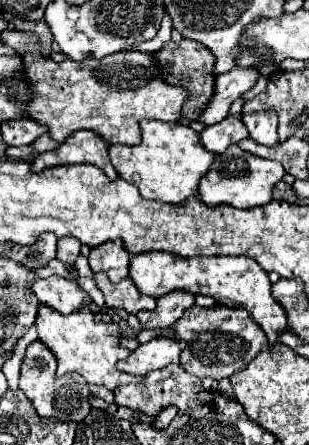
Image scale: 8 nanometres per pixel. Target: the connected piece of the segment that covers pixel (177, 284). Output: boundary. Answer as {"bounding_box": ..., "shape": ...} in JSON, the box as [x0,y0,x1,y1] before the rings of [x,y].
{"bounding_box":[130,251,286,345],"shape":[[[150,251],[142,255],[138,253],[130,257],[130,279],[140,291],[144,291],[144,295],[160,297],[174,289],[184,289],[194,295],[204,293],[204,295],[216,297],[216,301],[226,307],[246,309],[252,315],[252,319],[256,319],[256,323],[264,329],[270,345],[276,341],[276,335],[280,335],[280,331],[286,329],[284,309],[274,301],[270,293],[272,285],[270,285],[268,273],[258,263],[254,263],[254,259],[248,259],[244,255],[180,257],[180,255],[172,255],[164,251]]]}

